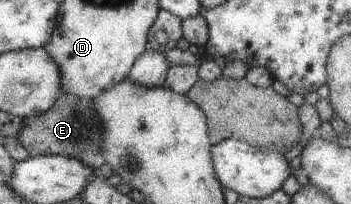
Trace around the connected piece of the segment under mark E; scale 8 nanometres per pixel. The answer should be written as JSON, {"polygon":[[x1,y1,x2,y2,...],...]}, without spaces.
{"polygon":[[63,91,49,111,24,119,18,140,31,156,69,156,84,161,98,172,99,165,103,165,103,123,92,103,90,97,77,97]]}

